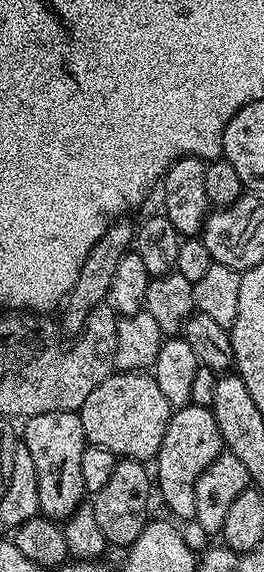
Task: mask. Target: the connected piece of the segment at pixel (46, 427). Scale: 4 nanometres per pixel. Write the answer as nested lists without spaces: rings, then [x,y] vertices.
[[[73,411],[44,412],[33,416],[22,423],[23,434],[21,440],[33,460],[37,471],[37,500],[39,501],[39,514],[52,520],[65,520],[75,509],[84,505],[86,486],[81,476],[82,452],[87,442],[85,432],[81,428],[79,415]]]

